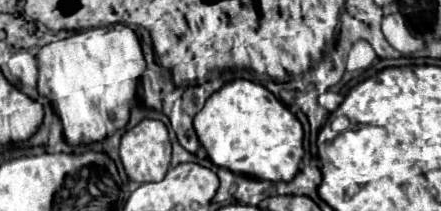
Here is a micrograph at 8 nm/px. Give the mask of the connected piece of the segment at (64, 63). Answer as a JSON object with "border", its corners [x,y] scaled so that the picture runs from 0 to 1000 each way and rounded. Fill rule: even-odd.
{"border":[[[293,123],[206,133],[116,199],[84,246],[84,303],[88,379],[102,379],[102,455],[125,502],[156,682],[229,673],[288,597],[311,379],[329,332],[315,180]]]}

